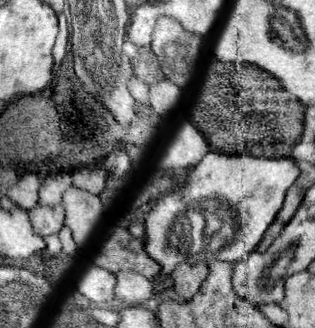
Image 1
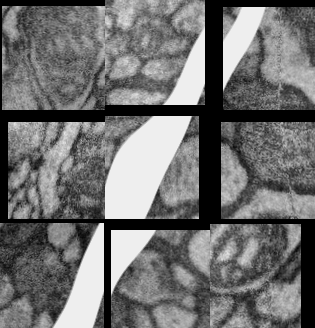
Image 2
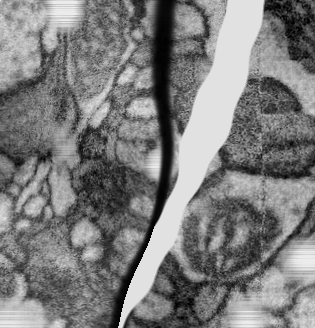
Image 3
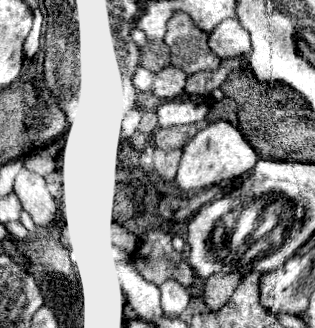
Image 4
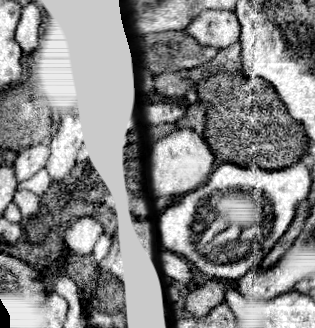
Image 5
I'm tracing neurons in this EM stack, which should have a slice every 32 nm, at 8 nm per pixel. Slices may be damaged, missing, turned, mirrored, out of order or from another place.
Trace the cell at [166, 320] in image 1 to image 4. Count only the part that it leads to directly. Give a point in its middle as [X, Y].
[245, 326]

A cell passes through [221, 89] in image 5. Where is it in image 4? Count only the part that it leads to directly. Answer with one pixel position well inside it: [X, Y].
[276, 123]

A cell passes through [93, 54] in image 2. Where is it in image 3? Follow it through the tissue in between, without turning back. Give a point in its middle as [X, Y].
[103, 12]

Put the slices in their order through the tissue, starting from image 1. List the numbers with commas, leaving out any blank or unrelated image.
1, 4, 3, 2, 5

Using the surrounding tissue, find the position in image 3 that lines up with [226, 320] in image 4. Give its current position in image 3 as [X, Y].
[217, 327]

